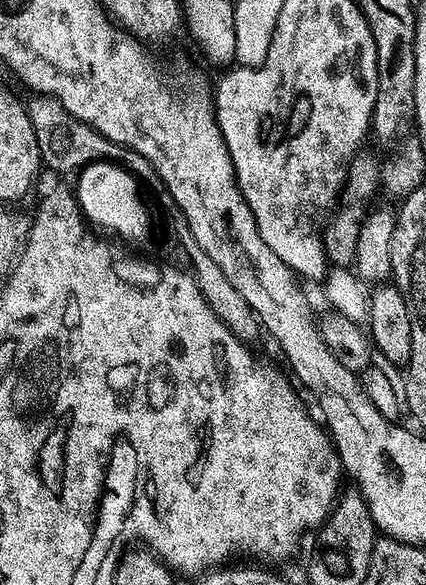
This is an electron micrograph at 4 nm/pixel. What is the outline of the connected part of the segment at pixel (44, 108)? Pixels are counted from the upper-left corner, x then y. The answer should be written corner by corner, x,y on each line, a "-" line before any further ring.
36,95
32,97
32,100
27,101
26,108
30,121
34,125
34,133
38,137
43,166
47,170
49,167
52,171
72,171
72,173
76,173
87,166
88,163
108,160
124,167
145,188
148,186
150,190
157,190
158,192
161,190
162,184
158,173
152,168
150,161
146,161
146,157
130,151
122,145
112,143
90,125
78,121
78,117
71,115
57,99
50,95

